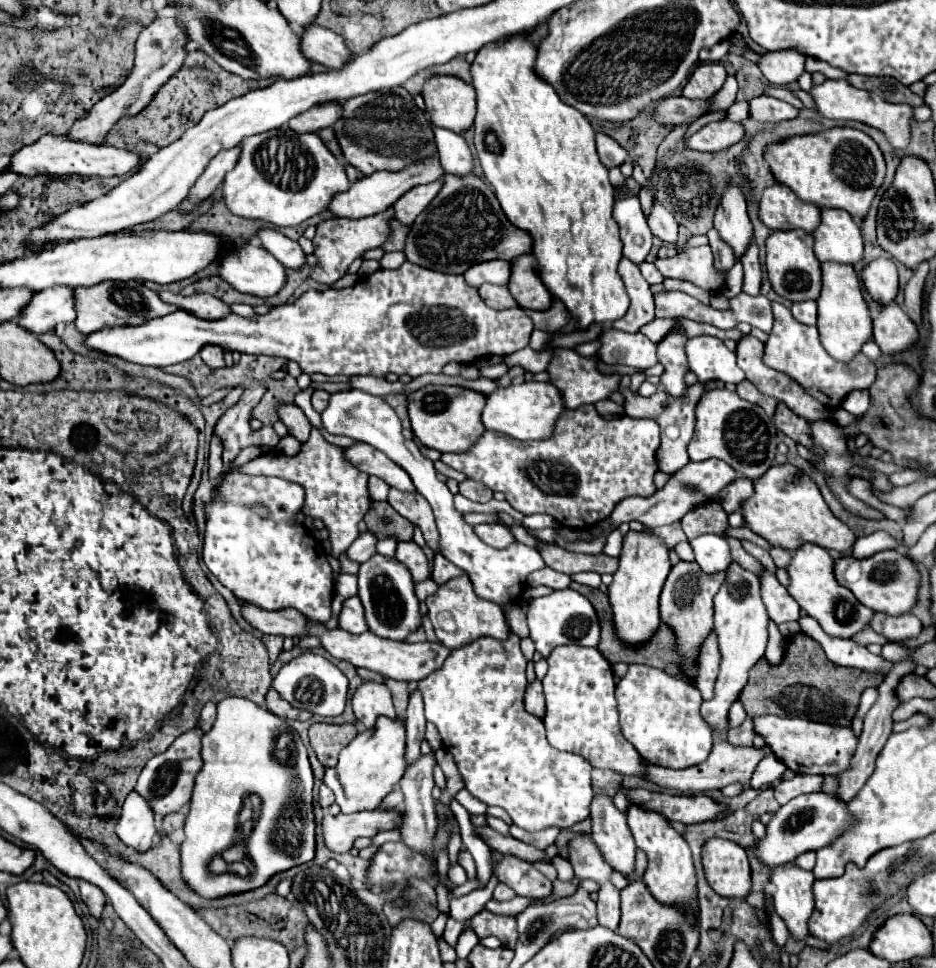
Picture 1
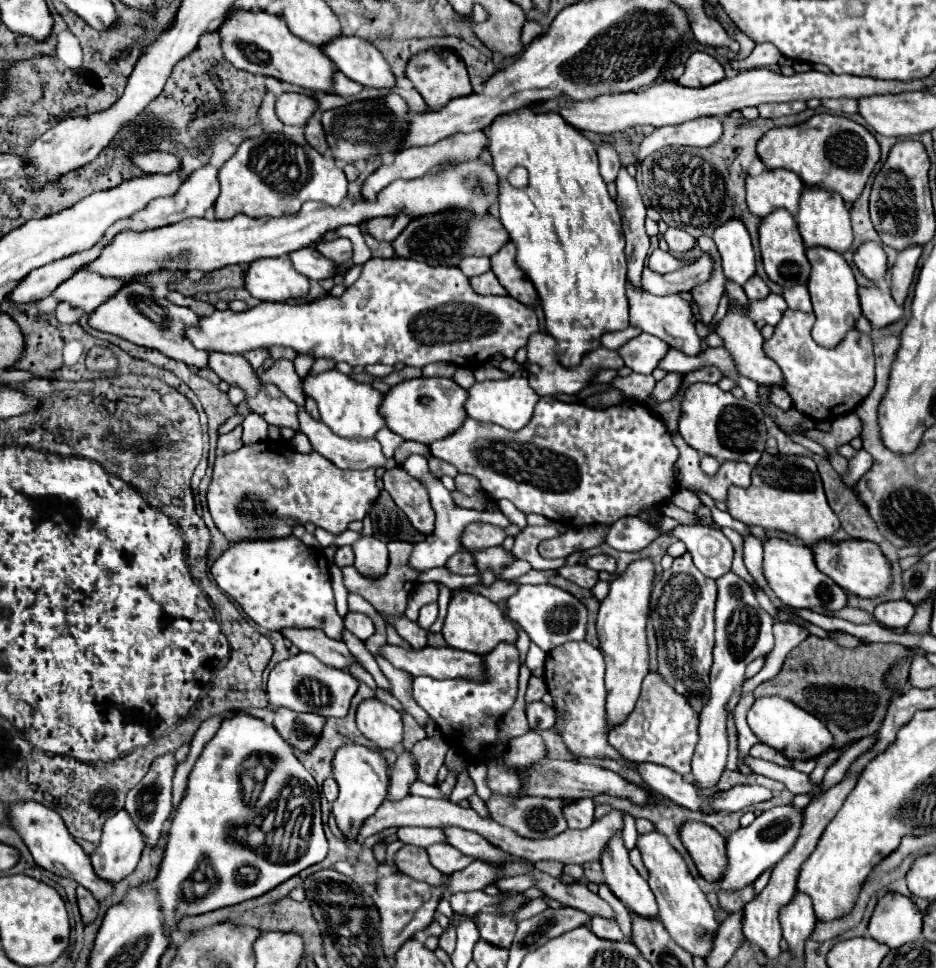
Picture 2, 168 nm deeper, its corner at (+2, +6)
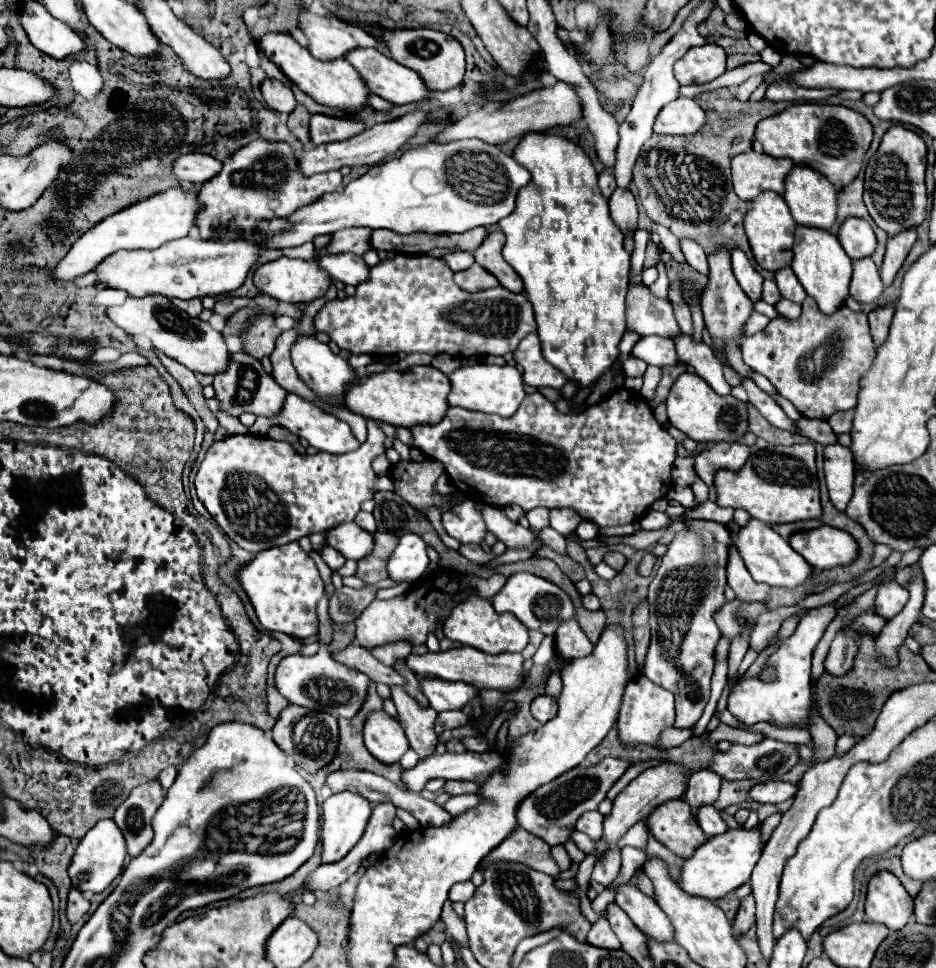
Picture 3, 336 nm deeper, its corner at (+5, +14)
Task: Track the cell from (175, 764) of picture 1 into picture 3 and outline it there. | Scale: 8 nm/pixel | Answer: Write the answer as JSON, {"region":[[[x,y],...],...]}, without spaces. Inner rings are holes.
{"region":[[[151,780],[149,784],[137,786],[125,800],[125,804],[115,810],[113,822],[125,836],[129,856],[141,854],[153,840],[151,818],[161,806],[163,796],[165,790],[161,788],[161,784],[157,780]]]}

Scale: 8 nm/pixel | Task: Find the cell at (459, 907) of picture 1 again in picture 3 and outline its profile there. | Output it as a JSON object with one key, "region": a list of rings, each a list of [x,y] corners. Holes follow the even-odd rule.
{"region":[[[469,880],[455,884],[449,892],[449,900],[453,900],[453,902],[467,902],[471,896],[473,896],[473,882],[469,882]]]}

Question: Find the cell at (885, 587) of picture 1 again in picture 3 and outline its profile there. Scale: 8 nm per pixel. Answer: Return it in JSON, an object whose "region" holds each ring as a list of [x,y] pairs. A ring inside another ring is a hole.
{"region":[[[829,526],[793,532],[787,542],[813,568],[821,570],[851,564],[853,556],[857,556],[857,544],[853,544],[853,536]]]}

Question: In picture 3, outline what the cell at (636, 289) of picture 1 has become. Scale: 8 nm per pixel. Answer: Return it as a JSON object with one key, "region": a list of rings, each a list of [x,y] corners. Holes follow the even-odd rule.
{"region":[[[683,334],[679,338],[675,338],[677,344],[677,354],[681,362],[687,362],[695,368],[695,372],[719,394],[719,396],[727,396],[731,394],[731,386],[725,382],[723,378],[723,368],[717,362],[717,358],[713,356],[711,348],[707,344],[697,344],[691,340],[691,336]]]}

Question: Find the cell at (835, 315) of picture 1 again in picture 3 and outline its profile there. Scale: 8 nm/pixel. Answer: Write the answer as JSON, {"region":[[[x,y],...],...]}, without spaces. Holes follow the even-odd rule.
{"region":[[[797,226],[791,268],[805,292],[817,300],[823,314],[833,314],[837,306],[845,302],[845,296],[849,294],[847,286],[851,280],[851,258],[847,258],[839,240],[829,230],[821,232],[819,228]]]}

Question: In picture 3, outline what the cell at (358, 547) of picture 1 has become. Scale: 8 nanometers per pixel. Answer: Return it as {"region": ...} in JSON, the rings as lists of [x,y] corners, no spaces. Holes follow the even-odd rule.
{"region":[[[325,546],[325,548],[321,550],[321,558],[325,560],[325,564],[327,564],[333,572],[337,572],[337,570],[345,564],[345,558],[343,558],[335,548],[331,548],[331,546]]]}

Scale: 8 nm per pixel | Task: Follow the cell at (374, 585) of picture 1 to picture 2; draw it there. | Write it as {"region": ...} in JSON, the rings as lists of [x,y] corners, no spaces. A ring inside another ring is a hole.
{"region":[[[366,536],[366,538],[360,538],[356,544],[352,544],[352,548],[356,554],[354,568],[364,578],[368,578],[370,582],[376,582],[388,572],[390,556],[384,542],[376,540],[374,536]]]}

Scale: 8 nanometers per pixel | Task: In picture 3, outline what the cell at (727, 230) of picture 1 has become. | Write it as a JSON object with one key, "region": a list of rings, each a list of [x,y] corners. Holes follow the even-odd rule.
{"region":[[[733,248],[733,250],[731,250],[731,262],[733,262],[735,278],[737,278],[737,282],[741,284],[743,292],[751,298],[751,302],[761,300],[763,276],[751,266],[751,262],[747,260],[747,256],[745,256],[739,248]]]}

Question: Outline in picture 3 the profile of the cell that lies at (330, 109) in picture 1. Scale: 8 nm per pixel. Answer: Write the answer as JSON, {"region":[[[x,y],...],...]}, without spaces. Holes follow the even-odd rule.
{"region":[[[271,78],[263,80],[261,92],[263,92],[263,98],[265,98],[265,102],[267,102],[267,106],[269,106],[271,110],[289,114],[289,112],[293,112],[293,108],[297,106],[291,88],[285,86],[285,84],[281,84],[281,82],[277,82],[277,80],[271,80]]]}

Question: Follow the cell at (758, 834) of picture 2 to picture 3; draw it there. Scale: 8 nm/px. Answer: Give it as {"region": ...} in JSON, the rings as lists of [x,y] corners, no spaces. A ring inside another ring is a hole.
{"region":[[[759,828],[753,830],[729,830],[725,832],[725,836],[713,836],[709,838],[705,844],[701,844],[693,856],[683,860],[681,866],[681,876],[679,876],[679,886],[683,892],[687,892],[689,896],[699,896],[705,900],[719,900],[723,896],[727,896],[729,892],[733,892],[735,888],[739,888],[741,884],[749,882],[749,876],[761,856],[761,838],[759,838]]]}

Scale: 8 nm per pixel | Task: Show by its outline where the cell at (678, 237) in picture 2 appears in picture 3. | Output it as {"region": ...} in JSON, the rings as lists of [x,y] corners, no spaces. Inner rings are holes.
{"region":[[[681,240],[681,248],[683,254],[687,258],[687,264],[691,268],[695,268],[697,272],[701,272],[703,276],[709,276],[709,266],[707,266],[707,256],[703,252],[703,248],[699,244],[693,244],[691,240]]]}

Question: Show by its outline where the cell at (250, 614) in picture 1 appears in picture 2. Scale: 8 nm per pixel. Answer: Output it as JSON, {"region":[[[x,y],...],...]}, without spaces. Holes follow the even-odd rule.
{"region":[[[284,628],[280,632],[302,652],[314,654],[328,666],[346,668],[354,662],[354,656],[348,652],[346,644],[328,638],[320,628]]]}

